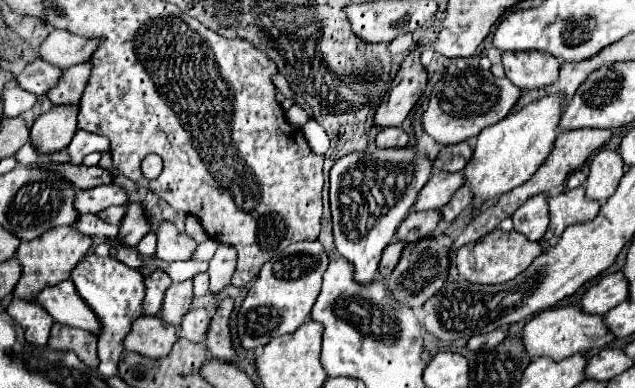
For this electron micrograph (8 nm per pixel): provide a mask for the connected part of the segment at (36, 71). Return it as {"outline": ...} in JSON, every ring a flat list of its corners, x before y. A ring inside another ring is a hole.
{"outline":[[35,59,17,77,17,83,19,83,19,87,23,87,29,93,47,95,47,91,53,89,59,83,61,73,63,71,59,67,53,67,47,61,43,61,43,59]]}

